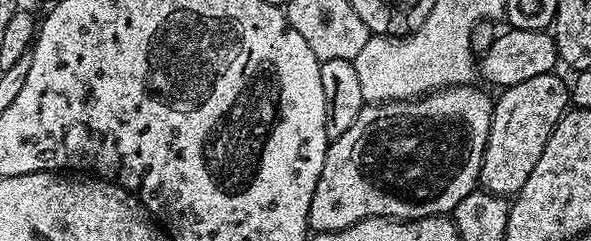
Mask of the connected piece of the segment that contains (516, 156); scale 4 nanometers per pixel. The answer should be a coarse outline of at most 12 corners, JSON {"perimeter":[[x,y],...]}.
{"perimeter":[[552,71],[494,100],[480,186],[524,187],[570,104]]}

